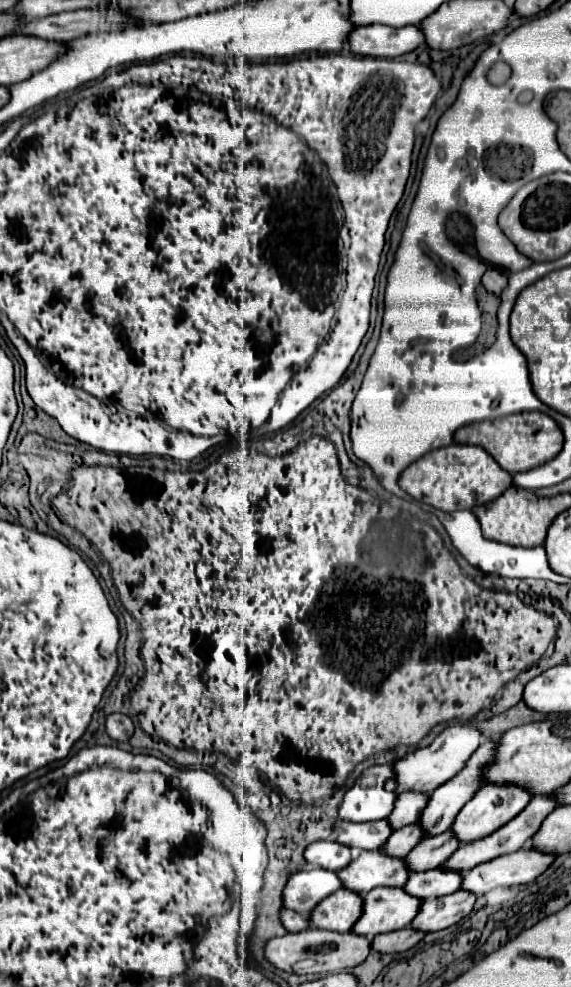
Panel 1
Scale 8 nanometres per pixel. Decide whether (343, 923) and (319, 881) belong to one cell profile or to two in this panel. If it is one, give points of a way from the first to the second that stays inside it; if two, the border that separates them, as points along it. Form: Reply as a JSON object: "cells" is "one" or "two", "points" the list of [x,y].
{"cells":"two","points":[[308,916],[322,900],[325,900],[325,897],[342,888]]}

